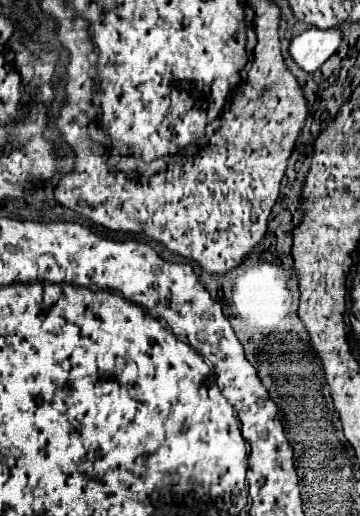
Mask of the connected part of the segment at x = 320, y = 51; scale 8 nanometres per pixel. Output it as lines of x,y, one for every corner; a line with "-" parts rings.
308,29
302,35
290,41
290,55
294,63
306,71
314,73
340,45
340,31
322,31
322,29

